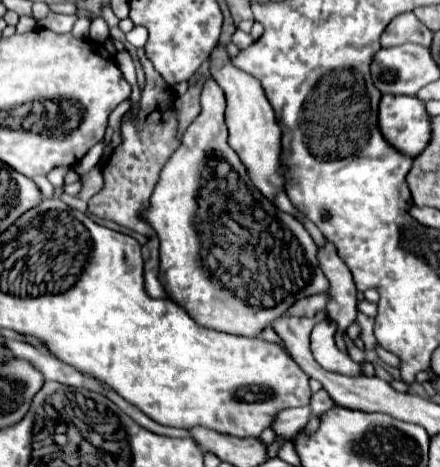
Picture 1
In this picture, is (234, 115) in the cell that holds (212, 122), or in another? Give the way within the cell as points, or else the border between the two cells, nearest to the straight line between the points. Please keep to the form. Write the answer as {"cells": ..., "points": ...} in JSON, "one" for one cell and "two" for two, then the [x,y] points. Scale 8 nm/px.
{"cells":"two","points":[[212,76],[225,94],[226,109],[224,120],[228,127],[229,145],[239,154],[241,161],[246,165],[246,169]]}

